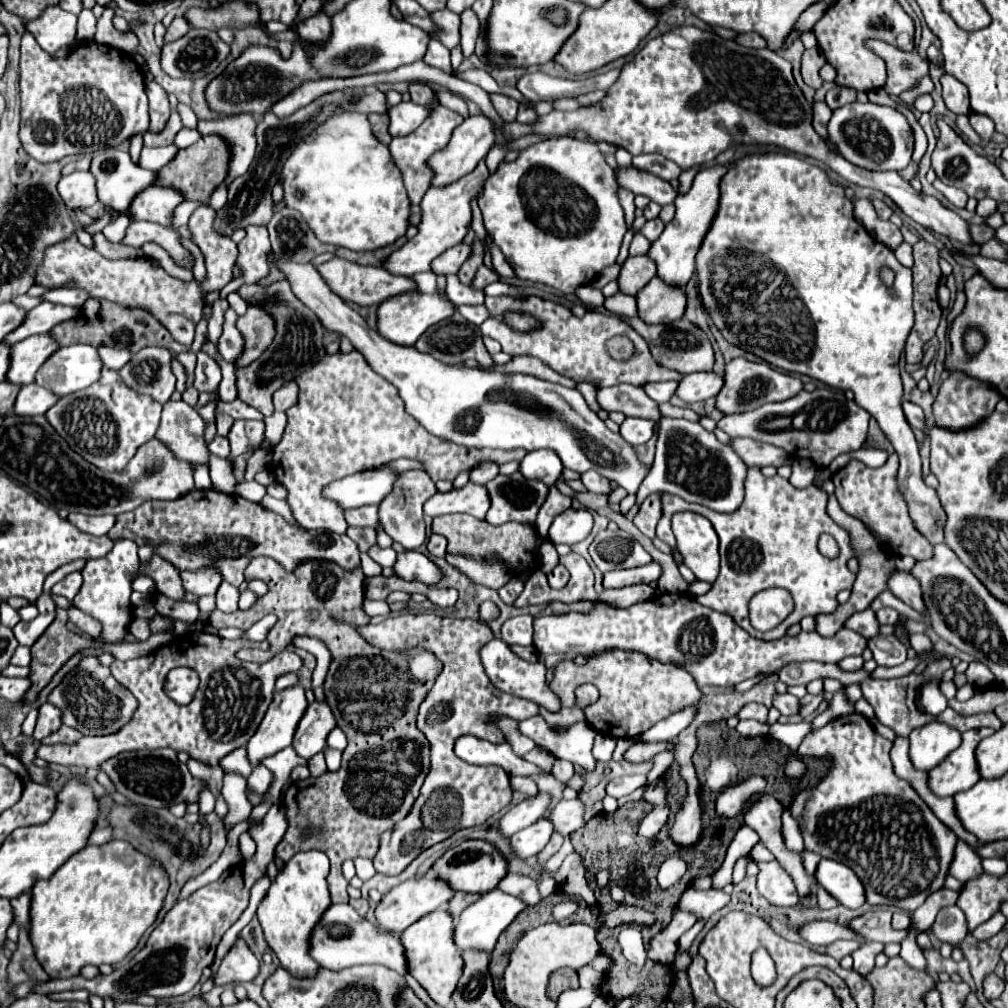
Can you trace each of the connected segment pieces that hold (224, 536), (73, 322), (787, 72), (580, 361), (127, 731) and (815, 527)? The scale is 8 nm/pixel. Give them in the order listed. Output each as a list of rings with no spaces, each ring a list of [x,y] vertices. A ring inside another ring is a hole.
[[[191,491],[181,499],[173,501],[149,501],[141,507],[117,515],[113,529],[107,533],[113,541],[117,539],[131,539],[137,547],[149,543],[153,551],[161,551],[161,547],[169,545],[159,529],[161,527],[183,527],[185,539],[185,555],[201,555],[207,559],[205,565],[219,569],[223,581],[239,587],[245,577],[243,571],[251,563],[251,559],[265,555],[275,559],[285,571],[295,571],[305,561],[333,561],[345,569],[353,571],[361,565],[357,543],[351,541],[347,535],[337,535],[329,531],[313,531],[289,525],[277,513],[265,509],[259,503],[251,503],[243,497],[217,493],[217,491]],[[351,545],[351,547],[349,547]],[[343,559],[343,563],[341,563]]]
[[[87,299],[77,315],[69,321],[63,321],[59,325],[55,325],[49,335],[57,341],[57,345],[65,347],[65,345],[73,345],[73,343],[87,343],[95,349],[107,345],[107,347],[127,347],[127,349],[143,349],[143,347],[163,347],[163,349],[171,349],[173,353],[181,353],[187,347],[179,345],[173,341],[173,337],[169,333],[165,333],[165,327],[161,327],[157,323],[157,319],[153,319],[153,315],[147,315],[147,311],[141,309],[123,309],[117,307],[115,303],[109,303],[107,299]]]
[[[677,27],[673,35],[683,37],[683,47],[673,49],[665,45],[663,37],[655,37],[645,43],[645,47],[635,53],[635,57],[623,65],[621,77],[607,89],[607,95],[591,105],[579,107],[577,111],[551,111],[549,115],[537,117],[535,123],[507,123],[495,111],[489,93],[481,87],[447,75],[435,67],[415,61],[407,67],[399,67],[391,73],[365,75],[361,81],[365,85],[373,83],[397,83],[409,79],[423,79],[427,83],[439,83],[471,99],[479,109],[493,119],[495,127],[505,139],[519,139],[525,135],[571,135],[583,131],[591,141],[605,141],[623,147],[633,157],[645,153],[659,153],[671,159],[681,169],[691,169],[695,165],[709,163],[717,153],[725,151],[729,145],[747,143],[767,143],[779,145],[795,153],[803,153],[825,161],[843,179],[857,183],[861,187],[877,189],[891,197],[897,207],[923,227],[929,227],[961,245],[981,247],[973,241],[969,223],[961,219],[955,211],[943,207],[935,197],[917,193],[907,181],[895,171],[863,171],[861,167],[845,161],[827,149],[825,141],[811,127],[811,105],[805,101],[801,89],[795,85],[791,75],[791,63],[771,49],[747,49],[737,41],[723,39],[713,31],[703,31],[697,27]]]
[[[499,295],[499,297],[485,297],[485,307],[491,311],[491,319],[487,319],[481,325],[481,333],[489,335],[491,339],[499,341],[503,345],[503,351],[509,355],[533,355],[539,357],[543,363],[547,363],[551,369],[555,369],[557,373],[573,379],[573,381],[589,381],[595,387],[613,387],[619,383],[631,383],[631,385],[647,385],[651,381],[681,381],[681,375],[677,375],[677,371],[669,371],[663,369],[661,365],[655,363],[655,359],[649,353],[649,347],[645,343],[645,339],[641,339],[641,335],[637,335],[637,331],[633,331],[627,323],[623,323],[621,319],[615,317],[605,317],[593,311],[587,311],[585,317],[575,317],[567,307],[561,307],[553,301],[545,301],[541,297],[535,295],[527,295],[523,299],[519,297],[511,297],[511,295]],[[507,309],[515,309],[515,311],[525,311],[535,315],[537,319],[543,321],[543,327],[535,333],[517,333],[511,331],[503,321],[501,315]],[[615,335],[625,335],[633,341],[635,351],[631,355],[631,359],[627,361],[617,361],[607,353],[605,343],[615,337]]]
[[[191,631],[179,635],[179,639],[173,639],[171,643],[155,649],[157,653],[137,657],[131,661],[113,661],[111,673],[113,677],[127,687],[139,701],[139,709],[135,711],[133,719],[117,731],[117,735],[107,737],[83,737],[75,745],[41,745],[37,749],[37,757],[59,763],[59,765],[79,765],[79,767],[99,767],[103,761],[107,761],[113,755],[125,753],[125,751],[139,751],[139,749],[159,749],[159,747],[171,747],[175,751],[187,751],[193,759],[217,767],[219,761],[229,755],[231,751],[245,747],[247,741],[253,737],[255,729],[259,727],[267,707],[273,701],[275,693],[275,681],[277,677],[285,673],[295,673],[301,667],[301,659],[293,651],[281,651],[275,657],[271,657],[267,663],[273,667],[273,685],[271,683],[259,683],[259,687],[267,687],[265,693],[257,691],[257,675],[265,673],[259,667],[267,663],[249,663],[239,661],[235,653],[243,647],[257,647],[257,649],[269,649],[267,641],[251,643],[251,641],[227,641],[211,633]],[[173,667],[191,667],[199,673],[199,689],[195,693],[195,699],[179,707],[163,693],[163,679],[165,673]]]
[[[749,467],[745,501],[733,513],[717,513],[709,507],[687,503],[681,497],[669,493],[661,493],[661,509],[663,515],[657,523],[657,537],[663,539],[667,545],[675,543],[671,533],[671,515],[677,511],[697,511],[713,523],[721,539],[721,573],[717,577],[717,595],[701,595],[699,603],[709,609],[717,609],[721,613],[731,615],[735,623],[753,637],[765,641],[781,639],[787,627],[799,623],[805,615],[835,611],[835,607],[839,605],[835,599],[837,593],[843,589],[851,589],[855,583],[855,573],[851,573],[847,567],[847,559],[853,557],[849,535],[827,515],[827,495],[815,485],[797,489],[779,475],[763,477],[759,473],[759,467]],[[823,533],[835,537],[839,545],[839,555],[833,559],[825,557],[817,547],[817,541]],[[769,587],[787,589],[795,601],[795,609],[787,619],[783,619],[783,623],[763,633],[751,627],[747,603],[757,591]],[[723,599],[727,603],[723,603]]]

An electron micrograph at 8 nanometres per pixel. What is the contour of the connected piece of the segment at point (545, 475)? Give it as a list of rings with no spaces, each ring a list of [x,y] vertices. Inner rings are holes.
[[[545,449],[527,453],[519,463],[519,473],[525,479],[543,481],[545,485],[553,485],[559,479],[561,471],[563,471],[563,467],[561,467],[561,461],[557,459],[557,455],[553,451],[545,451]]]

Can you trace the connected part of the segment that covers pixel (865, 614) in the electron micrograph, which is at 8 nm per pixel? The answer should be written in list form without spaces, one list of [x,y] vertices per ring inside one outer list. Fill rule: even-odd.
[[[865,609],[865,611],[853,613],[853,615],[845,621],[845,627],[857,631],[857,633],[863,635],[865,639],[871,639],[871,637],[879,635],[879,623],[877,623],[877,619],[875,619],[873,609]]]

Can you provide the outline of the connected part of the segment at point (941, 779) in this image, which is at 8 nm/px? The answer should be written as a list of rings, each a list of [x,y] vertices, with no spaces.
[[[989,727],[969,729],[963,733],[963,743],[945,763],[937,765],[933,771],[929,771],[929,789],[937,797],[951,797],[959,791],[971,789],[981,777],[975,763],[975,747],[981,739],[993,735],[995,731]]]

